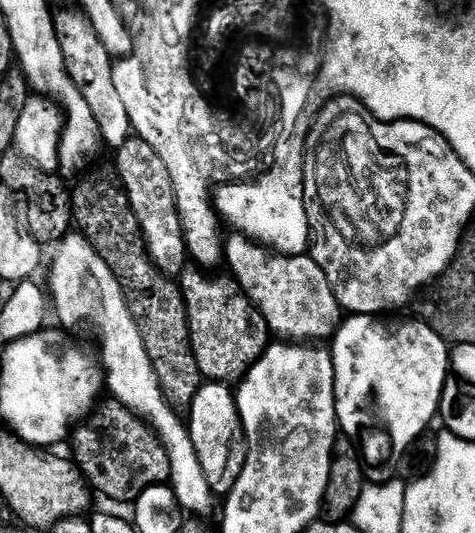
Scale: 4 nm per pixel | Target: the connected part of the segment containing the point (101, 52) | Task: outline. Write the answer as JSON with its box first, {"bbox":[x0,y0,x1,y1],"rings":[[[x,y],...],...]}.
{"bbox":[62,28,132,149],"rings":[[[91,28],[86,31],[70,31],[70,47],[62,48],[66,73],[69,80],[72,79],[82,93],[81,100],[89,108],[95,119],[101,140],[105,146],[119,149],[131,138],[132,128],[129,115],[124,109],[119,93],[113,83],[113,60],[104,47],[97,43]]]}

